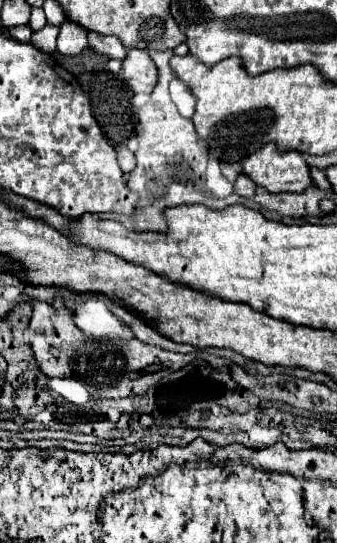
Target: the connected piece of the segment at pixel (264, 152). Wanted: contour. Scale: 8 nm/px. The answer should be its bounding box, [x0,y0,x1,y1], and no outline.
[241,143,313,193]

